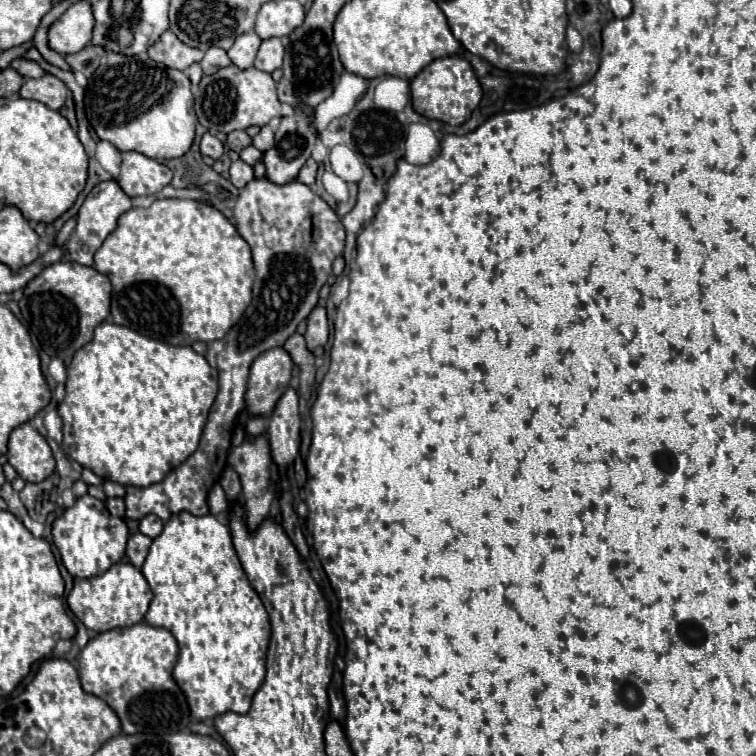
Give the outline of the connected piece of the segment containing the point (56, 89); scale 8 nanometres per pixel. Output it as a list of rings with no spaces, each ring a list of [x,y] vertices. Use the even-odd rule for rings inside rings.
[[[46,74],[42,78],[28,78],[24,82],[24,86],[20,88],[20,96],[22,98],[30,98],[30,100],[38,100],[42,104],[46,104],[52,110],[58,110],[58,106],[64,106],[68,88],[62,80],[58,80],[52,74]]]

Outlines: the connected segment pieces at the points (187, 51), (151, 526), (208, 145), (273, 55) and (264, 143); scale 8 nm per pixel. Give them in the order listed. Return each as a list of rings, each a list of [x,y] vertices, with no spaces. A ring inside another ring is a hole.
[[[166,30],[150,48],[148,48],[148,56],[156,62],[162,62],[170,68],[178,68],[178,70],[186,70],[190,64],[200,62],[204,52],[198,48],[192,48],[184,42],[180,42],[180,38],[176,38],[176,34],[172,34],[172,30]]]
[[[148,514],[146,518],[140,520],[140,532],[150,538],[156,538],[162,532],[162,528],[164,528],[164,522],[154,514]]]
[[[208,132],[202,136],[200,150],[202,150],[204,156],[210,156],[210,158],[214,158],[214,160],[218,160],[218,158],[224,154],[224,146],[222,146],[222,142],[220,142],[216,136],[208,134]]]
[[[268,38],[268,40],[262,40],[254,66],[264,72],[274,72],[276,68],[282,66],[282,58],[284,58],[284,46],[280,38]]]
[[[264,126],[254,138],[252,138],[252,144],[260,150],[260,152],[266,152],[272,144],[274,144],[274,132],[270,126]]]

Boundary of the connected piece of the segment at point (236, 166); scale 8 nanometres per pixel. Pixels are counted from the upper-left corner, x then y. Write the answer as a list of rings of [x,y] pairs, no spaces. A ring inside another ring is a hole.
[[[244,160],[232,162],[232,166],[230,166],[230,182],[236,188],[244,188],[252,178],[254,178],[254,168],[250,164],[246,164]]]

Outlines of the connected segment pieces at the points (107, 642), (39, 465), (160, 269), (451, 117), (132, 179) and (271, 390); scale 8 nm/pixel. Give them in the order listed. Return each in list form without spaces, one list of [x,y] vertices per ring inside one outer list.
[[[138,622],[128,628],[114,628],[108,632],[98,634],[92,638],[86,648],[80,652],[78,658],[78,674],[82,688],[98,698],[102,698],[120,718],[124,734],[138,734],[138,732],[156,732],[168,734],[176,730],[186,730],[190,726],[190,710],[184,692],[178,688],[176,680],[172,678],[172,668],[178,660],[178,644],[170,630],[156,628],[146,622]]]
[[[30,424],[12,430],[8,440],[8,462],[26,482],[42,482],[54,472],[54,456],[44,436]]]
[[[164,198],[154,200],[148,208],[130,208],[94,254],[94,268],[106,274],[114,286],[110,310],[116,324],[176,346],[224,338],[252,300],[254,264],[250,246],[220,210],[198,200]]]
[[[446,56],[430,62],[418,76],[410,80],[410,92],[412,108],[418,114],[446,124],[464,124],[482,98],[482,88],[470,62],[460,56]]]
[[[140,152],[122,156],[120,176],[116,178],[128,196],[156,196],[172,180],[172,170]]]
[[[272,348],[260,354],[250,366],[246,408],[250,414],[268,416],[278,398],[290,384],[292,378],[292,358],[284,348]]]

